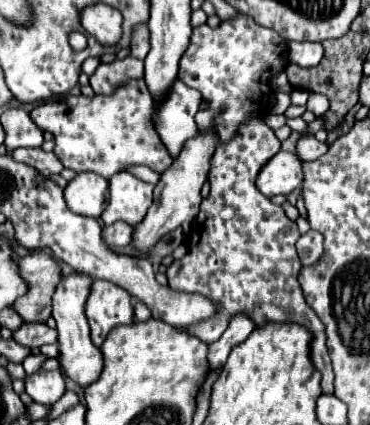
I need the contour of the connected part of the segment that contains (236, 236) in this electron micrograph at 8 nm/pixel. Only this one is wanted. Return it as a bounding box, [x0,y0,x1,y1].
[167,117,333,393]

